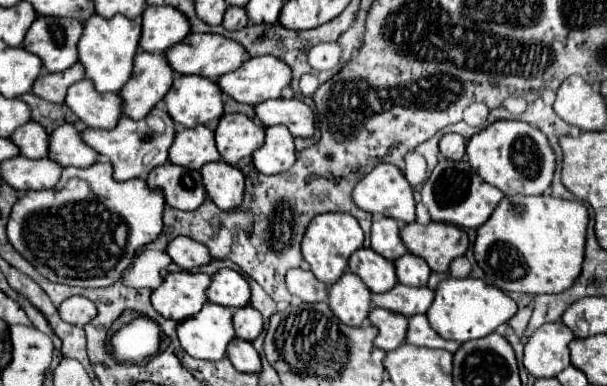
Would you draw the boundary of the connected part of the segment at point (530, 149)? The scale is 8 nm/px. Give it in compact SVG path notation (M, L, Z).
M495 121L467 141L467 159L477 175L505 195L541 195L551 185L555 155L547 137L521 121Z

